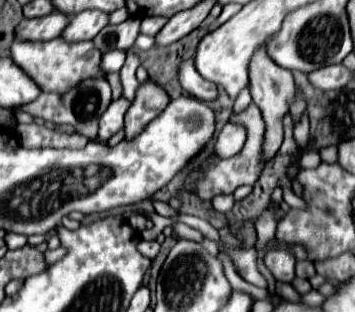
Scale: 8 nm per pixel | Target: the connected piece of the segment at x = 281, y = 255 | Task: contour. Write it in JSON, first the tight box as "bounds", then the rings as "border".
{"bounds":[265,247,295,283],"border":[[[279,247],[269,249],[265,255],[265,265],[277,281],[291,283],[295,277],[295,255],[287,249],[279,249]]]}

